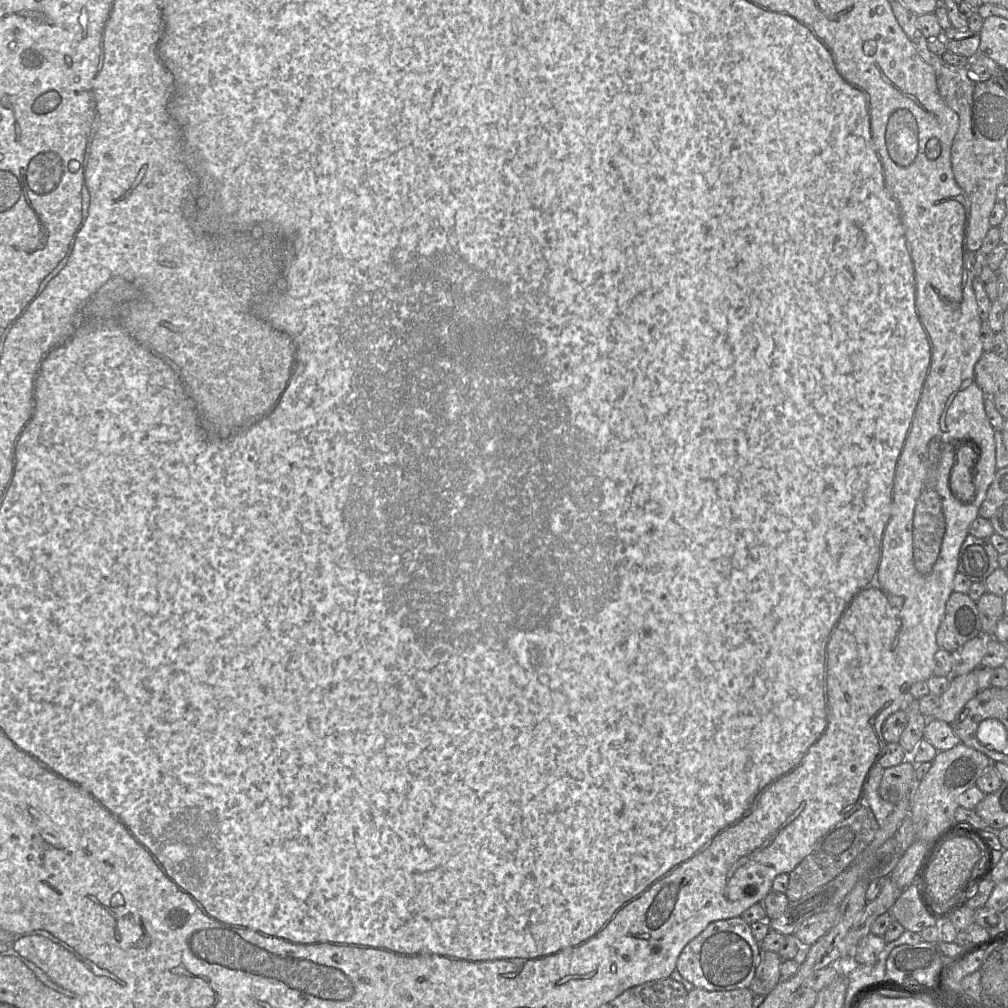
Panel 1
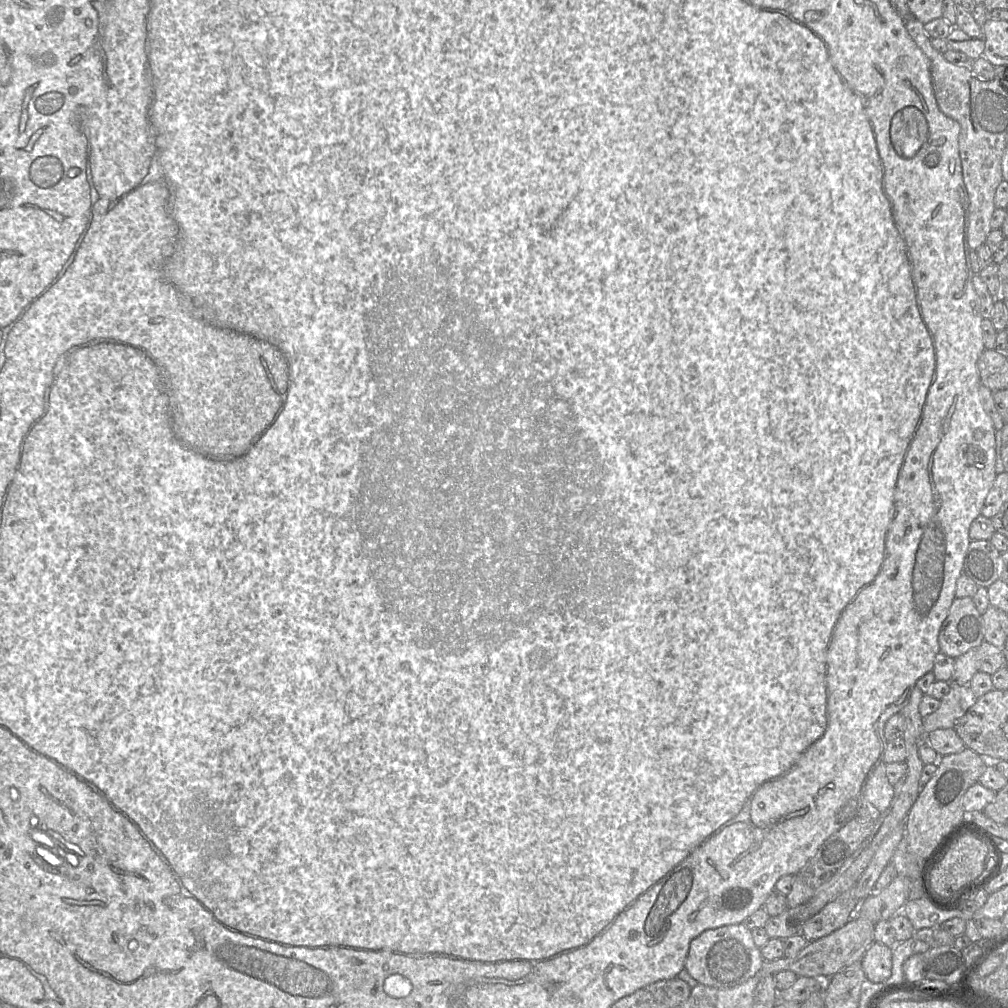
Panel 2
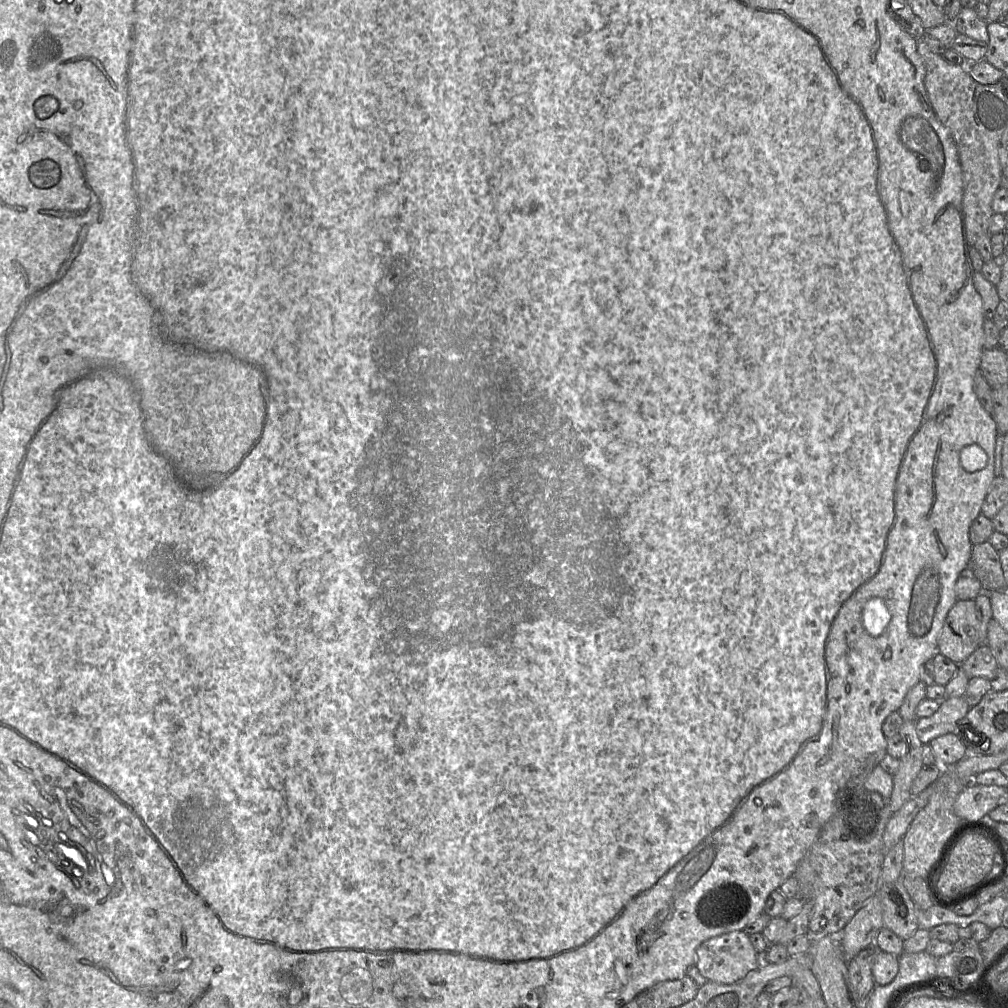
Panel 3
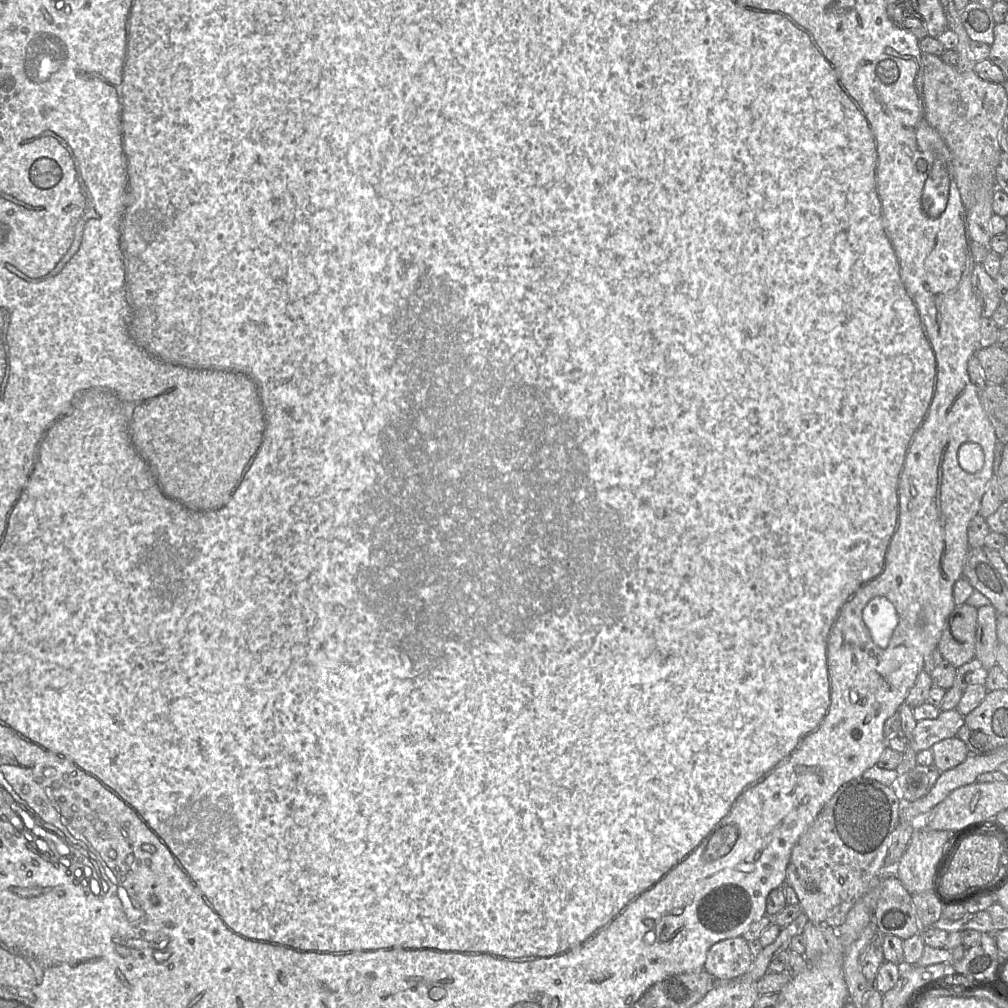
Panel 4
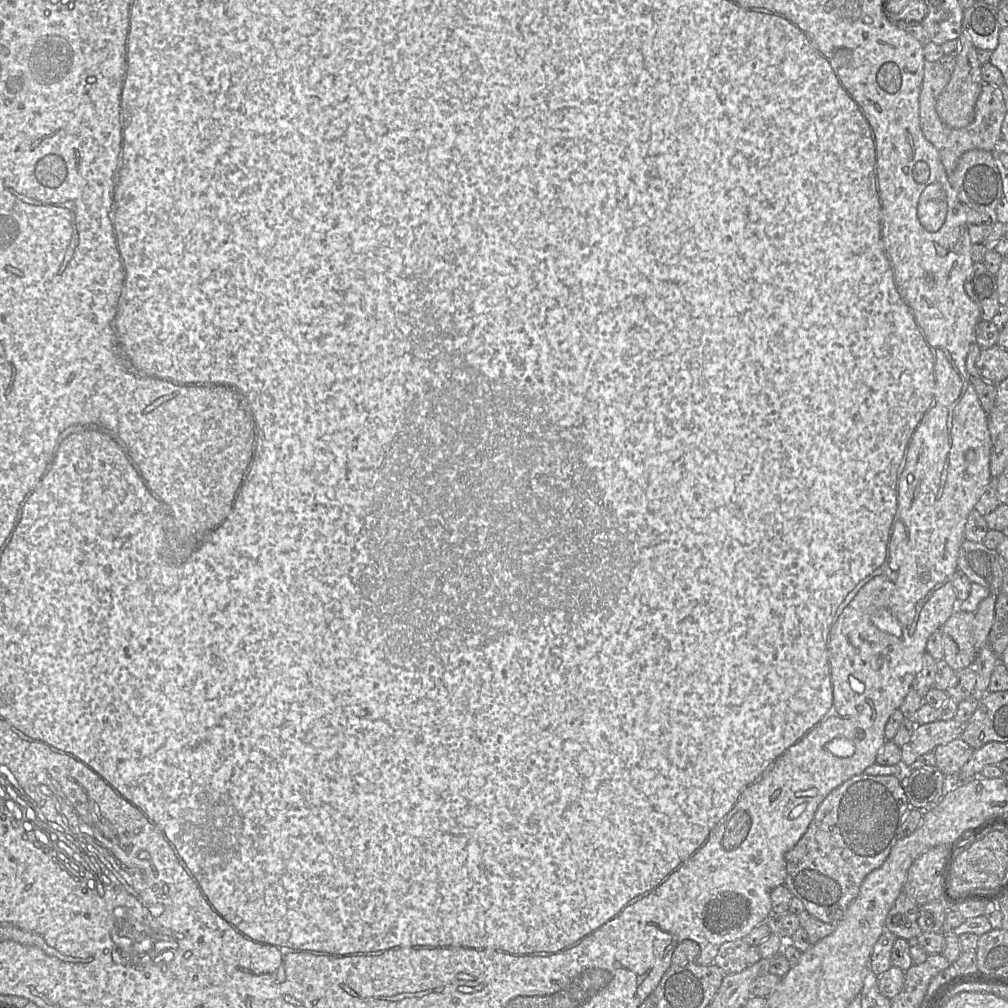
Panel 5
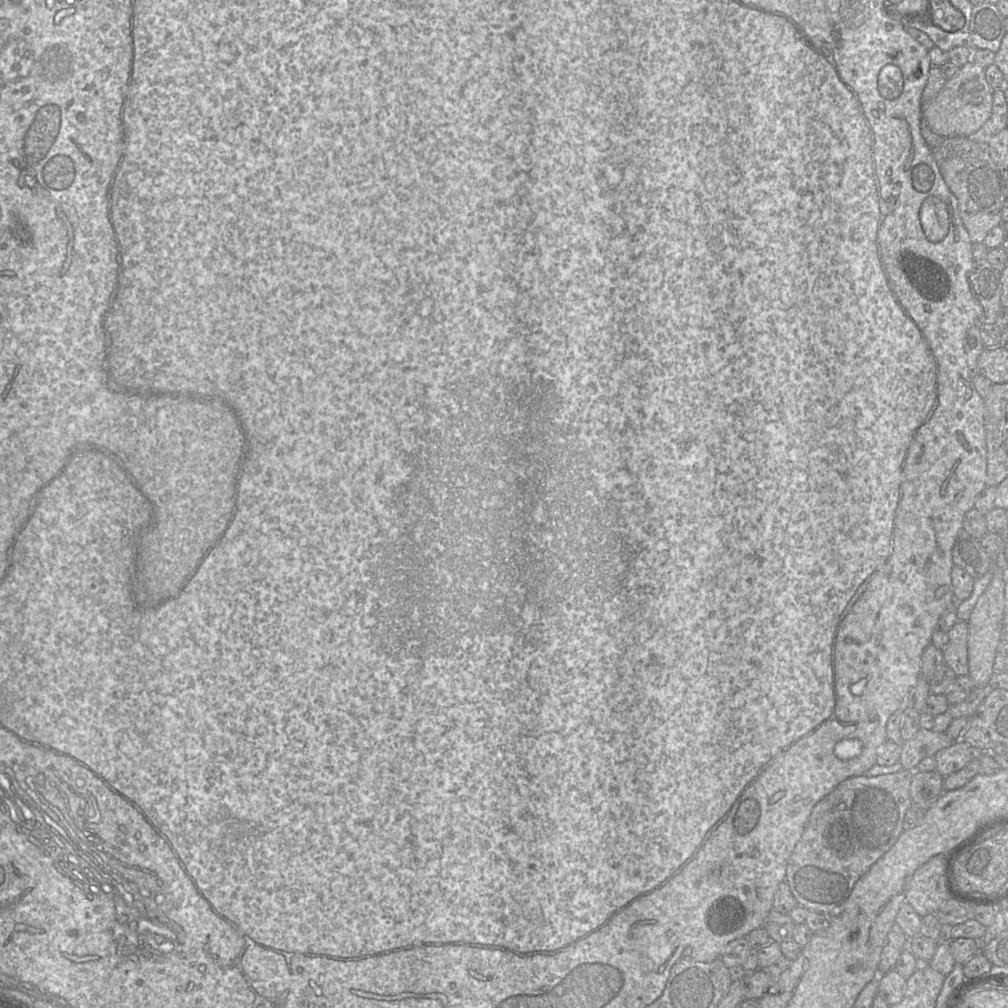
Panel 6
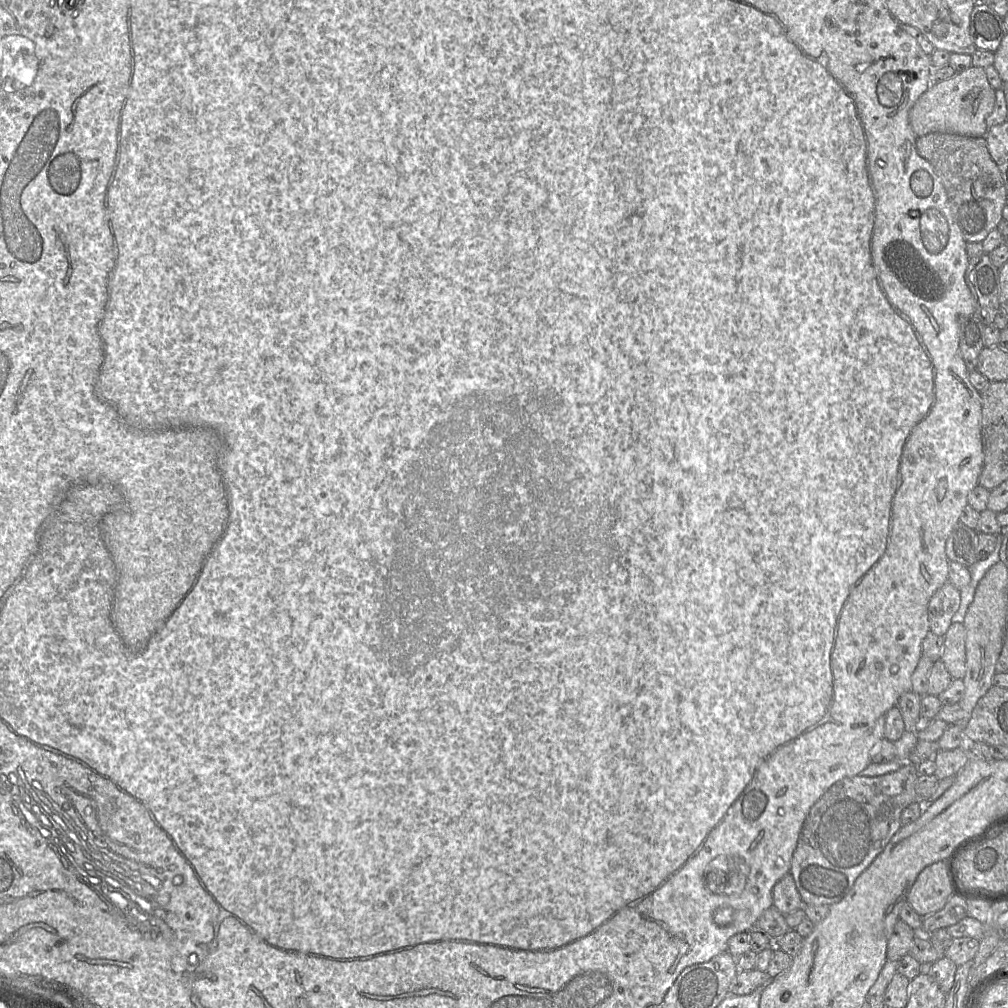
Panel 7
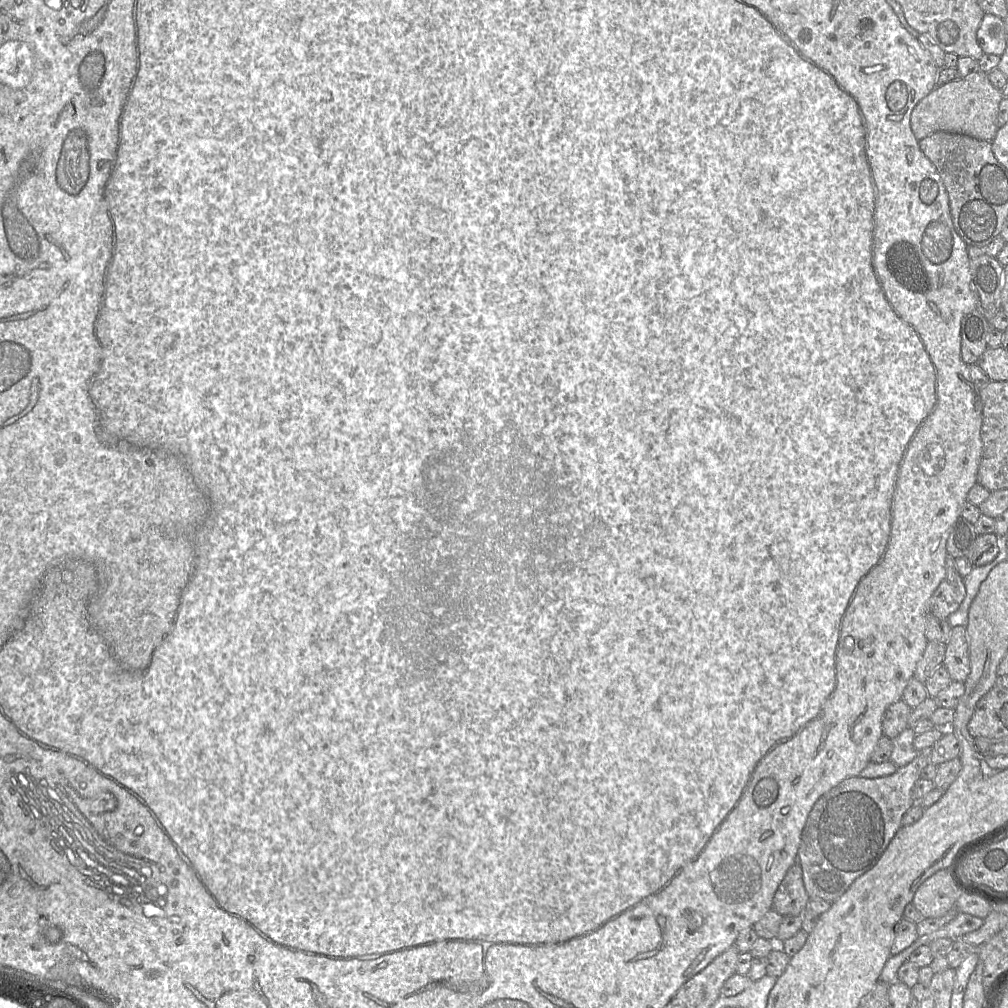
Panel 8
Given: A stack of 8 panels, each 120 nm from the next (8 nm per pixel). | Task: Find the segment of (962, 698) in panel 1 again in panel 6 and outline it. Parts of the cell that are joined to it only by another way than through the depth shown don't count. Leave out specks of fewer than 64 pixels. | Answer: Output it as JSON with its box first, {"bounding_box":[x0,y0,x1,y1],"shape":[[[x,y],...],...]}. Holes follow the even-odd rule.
{"bounding_box":[899,728,953,771],"shape":[[[920,728],[913,738],[901,744],[899,763],[905,770],[914,771],[922,759],[934,756],[939,750],[948,748],[953,743],[945,732]]]}

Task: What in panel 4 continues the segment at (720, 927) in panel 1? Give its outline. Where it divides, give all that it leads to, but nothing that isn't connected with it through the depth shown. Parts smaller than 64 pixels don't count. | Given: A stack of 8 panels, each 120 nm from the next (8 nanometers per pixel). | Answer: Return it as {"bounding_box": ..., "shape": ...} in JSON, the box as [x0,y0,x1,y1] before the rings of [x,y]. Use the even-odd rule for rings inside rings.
{"bounding_box":[703,936,753,980],"shape":[[[739,936],[712,945],[703,969],[714,980],[734,980],[747,973],[753,961],[748,941]]]}

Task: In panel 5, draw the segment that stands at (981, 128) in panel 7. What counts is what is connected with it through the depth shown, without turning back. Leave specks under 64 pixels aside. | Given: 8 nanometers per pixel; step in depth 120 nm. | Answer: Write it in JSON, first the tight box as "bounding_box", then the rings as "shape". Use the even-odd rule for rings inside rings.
{"bounding_box":[936,31,984,129],"shape":[[[964,31],[958,40],[960,41],[960,53],[956,57],[956,67],[952,72],[949,83],[939,96],[936,104],[936,111],[940,119],[953,129],[964,128],[973,122],[976,101],[984,84],[981,76],[982,64],[976,56],[976,47]]]}

